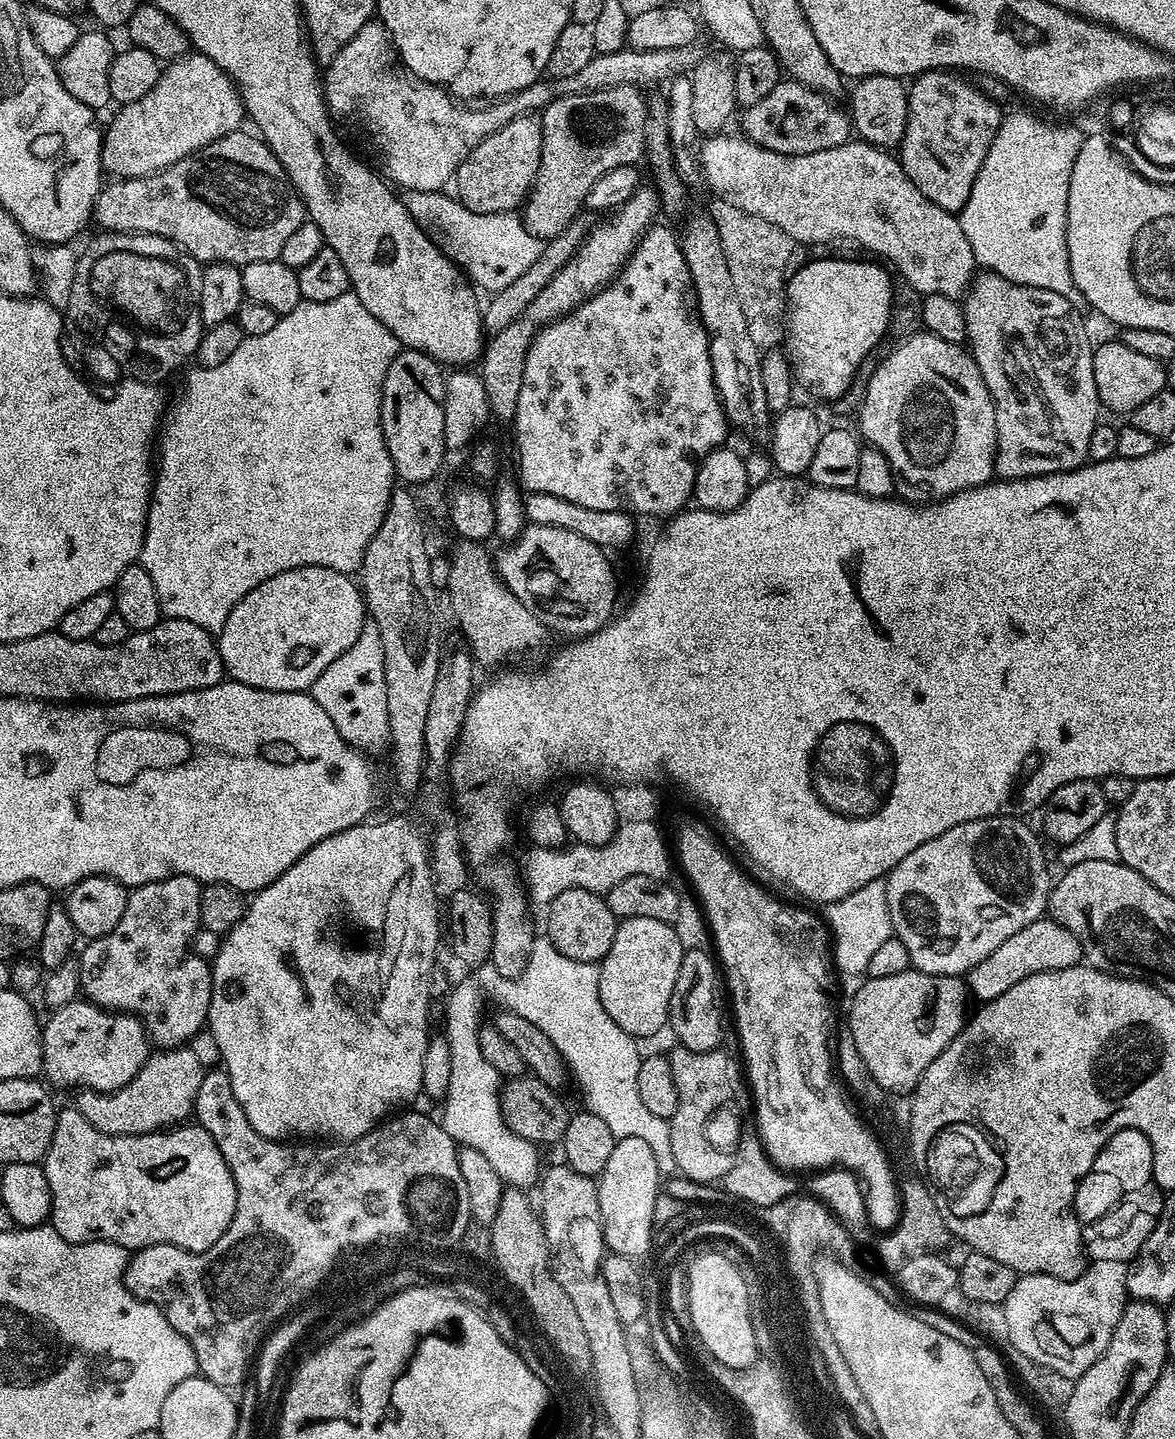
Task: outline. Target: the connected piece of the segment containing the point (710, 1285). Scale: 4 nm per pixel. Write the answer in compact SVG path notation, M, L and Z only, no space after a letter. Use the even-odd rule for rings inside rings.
M701 1252L689 1266L689 1308L697 1341L718 1362L730 1368L748 1368L756 1360L757 1348L743 1274L722 1254Z

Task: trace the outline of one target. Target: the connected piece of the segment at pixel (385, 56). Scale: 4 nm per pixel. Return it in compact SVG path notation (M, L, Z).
M369 22L362 26L362 30L358 30L358 34L354 34L354 38L350 38L350 42L346 42L346 46L342 46L342 50L338 50L338 54L331 57L327 64L328 72L326 68L322 83L324 102L328 105L329 113L339 123L341 120L342 123L349 124L368 143L369 150L380 163L379 171L400 190L439 192L447 189L453 183L458 166L462 166L466 157L486 138L490 138L490 134L509 124L515 116L539 113L554 99L554 91L547 84L547 79L541 78L515 96L505 96L495 102L485 103L488 104L485 108L457 102L447 88L418 78L400 63L391 36L379 22Z

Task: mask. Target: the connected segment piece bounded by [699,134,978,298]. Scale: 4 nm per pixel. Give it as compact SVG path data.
M727 134L709 135L707 139L699 145L699 162L702 165L703 183L708 183L709 186L725 200L722 201L727 207L756 212L756 215L776 221L780 229L786 230L786 234L790 234L790 238L800 246L802 246L802 244L828 244L831 240L857 240L862 247L869 248L870 251L877 252L880 256L885 256L885 258L889 260L887 263L891 265L893 269L896 267L897 270L900 271L901 278L904 279L914 291L920 292L919 295L921 297L929 296L930 294L946 294L953 298L960 298L967 293L968 286L974 279L974 273L977 271L978 265L974 250L962 230L959 219L957 219L953 213L942 210L942 206L930 202L930 198L926 198L926 194L922 194L922 190L918 190L918 186L914 186L914 182L910 182L906 170L900 165L899 159L897 159L891 151L883 148L875 148L873 144L849 142L842 146L834 146L830 150L818 150L814 154L787 156L786 154L772 152L769 148L762 147L761 144L753 144L751 140L741 138L739 135L737 135L738 137L726 135Z

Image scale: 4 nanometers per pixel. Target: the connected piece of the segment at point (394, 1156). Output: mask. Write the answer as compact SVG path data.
M223 1070L205 1071L202 1086L198 1086L194 1120L199 1127L206 1130L206 1134L210 1134L210 1138L214 1138L214 1146L218 1146L222 1158L226 1158L226 1166L234 1178L234 1186L236 1187L234 1218L222 1234L222 1238L218 1238L218 1242L214 1242L214 1246L210 1246L206 1250L188 1252L184 1248L175 1248L173 1244L146 1246L139 1249L129 1259L128 1267L124 1269L124 1283L128 1285L129 1290L140 1299L153 1304L155 1308L159 1308L160 1313L170 1322L170 1326L174 1326L174 1330L178 1330L178 1334L182 1334L186 1338L186 1342L190 1342L190 1346L194 1350L199 1375L214 1382L214 1386L225 1390L233 1390L232 1388L238 1387L247 1376L249 1379L250 1369L253 1367L258 1356L258 1349L261 1347L259 1343L260 1332L263 1332L263 1328L268 1326L271 1319L275 1319L280 1315L280 1312L284 1312L285 1308L300 1300L300 1297L304 1296L304 1293L308 1292L308 1289L320 1280L324 1272L327 1272L329 1264L332 1263L333 1256L336 1256L337 1252L340 1252L340 1249L345 1245L361 1244L365 1240L375 1239L378 1234L384 1234L384 1232L404 1231L408 1234L422 1234L424 1242L440 1244L440 1249L445 1253L452 1250L455 1244L463 1242L464 1231L467 1230L468 1224L470 1225L470 1194L466 1194L466 1182L462 1178L462 1169L458 1167L458 1158L456 1157L458 1145L452 1140L450 1134L446 1134L439 1119L431 1120L430 1117L423 1116L420 1112L407 1112L385 1119L357 1140L324 1142L319 1146L312 1142L267 1140L262 1134L258 1134L258 1130L254 1130L254 1126L250 1126L246 1114L242 1114L242 1106L238 1106L238 1098L234 1098L234 1090L230 1086L228 1073Z

